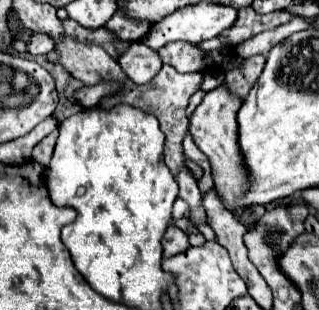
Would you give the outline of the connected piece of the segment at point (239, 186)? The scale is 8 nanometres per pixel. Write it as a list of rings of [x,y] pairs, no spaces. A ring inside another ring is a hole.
[[[225,85],[209,91],[203,103],[191,115],[189,131],[197,143],[197,147],[207,155],[213,171],[215,189],[221,193],[225,201],[237,201],[237,197],[245,195],[249,187],[249,175],[245,175],[245,167],[241,163],[241,155],[237,149],[237,109],[241,107],[241,99],[233,95]]]

